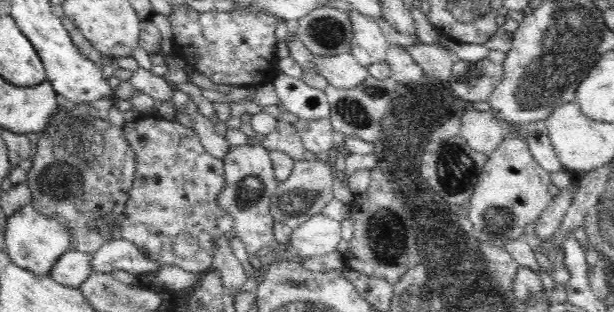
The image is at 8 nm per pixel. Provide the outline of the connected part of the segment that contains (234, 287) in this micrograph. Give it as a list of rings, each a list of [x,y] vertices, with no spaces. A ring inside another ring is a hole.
[[[221,235],[215,245],[213,269],[221,275],[224,289],[237,295],[246,283],[247,275],[239,259],[233,254],[229,239]]]

